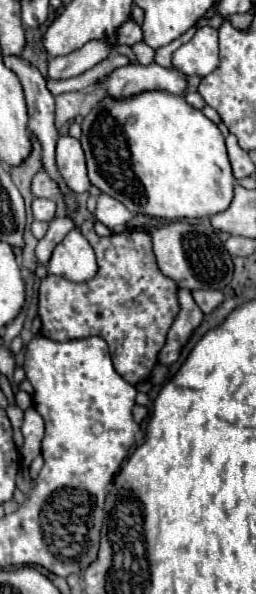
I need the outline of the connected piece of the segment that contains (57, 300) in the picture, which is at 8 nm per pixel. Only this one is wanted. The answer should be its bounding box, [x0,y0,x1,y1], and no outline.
[37,221,179,385]

